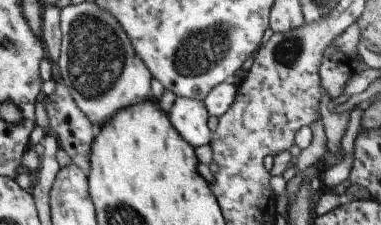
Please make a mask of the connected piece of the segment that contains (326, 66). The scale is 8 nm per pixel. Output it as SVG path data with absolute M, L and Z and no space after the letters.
M333 43L325 45L317 77L319 87L326 92L330 100L335 99L342 93L342 89L351 75L361 73L363 69L359 63L349 61L341 52L341 48L335 47Z

